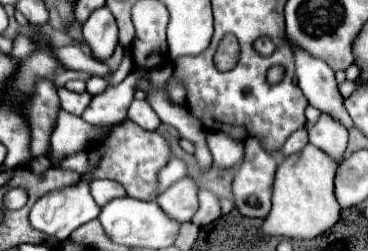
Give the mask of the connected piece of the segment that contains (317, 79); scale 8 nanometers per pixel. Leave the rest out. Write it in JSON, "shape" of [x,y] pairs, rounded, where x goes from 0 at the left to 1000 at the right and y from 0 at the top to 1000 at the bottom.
{"shape":[[[788,171],[788,187],[804,235],[804,315],[837,410],[957,514],[957,474],[935,434],[935,386],[918,363],[908,283],[875,235],[853,235],[799,171]]]}

